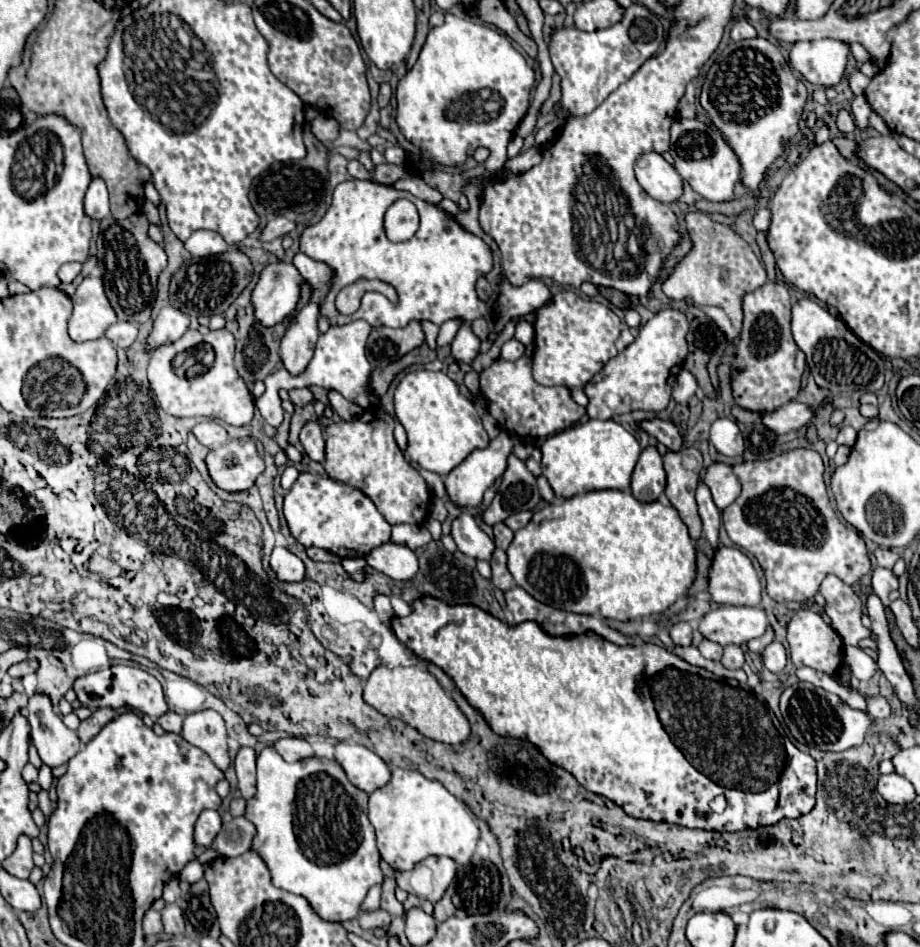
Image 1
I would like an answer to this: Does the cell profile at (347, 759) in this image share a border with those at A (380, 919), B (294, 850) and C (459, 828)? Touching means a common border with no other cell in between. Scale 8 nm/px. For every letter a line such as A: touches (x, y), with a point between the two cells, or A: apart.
A: apart
B: touches (348, 778)
C: touches (384, 784)

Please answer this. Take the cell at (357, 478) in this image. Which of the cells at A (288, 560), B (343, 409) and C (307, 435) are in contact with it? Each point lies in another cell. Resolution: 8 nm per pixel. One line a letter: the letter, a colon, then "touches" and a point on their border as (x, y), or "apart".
A: apart
B: touches (353, 419)
C: touches (324, 445)

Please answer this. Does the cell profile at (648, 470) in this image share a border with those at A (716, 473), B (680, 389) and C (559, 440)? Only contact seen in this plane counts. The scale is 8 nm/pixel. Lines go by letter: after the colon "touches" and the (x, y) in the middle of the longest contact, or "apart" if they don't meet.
A: apart
B: apart
C: touches (633, 470)

